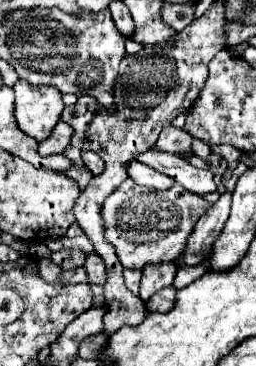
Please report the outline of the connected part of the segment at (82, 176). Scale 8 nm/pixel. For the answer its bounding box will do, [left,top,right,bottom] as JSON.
[66,167,94,189]

